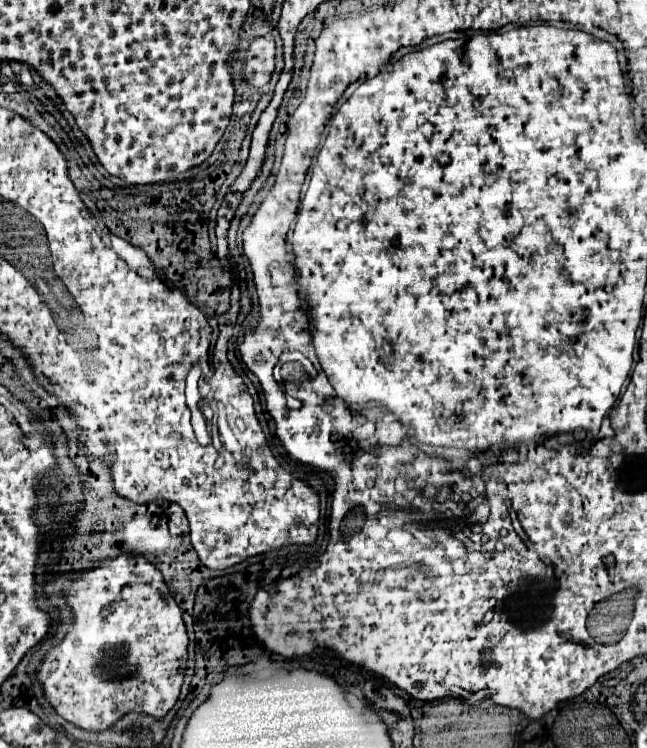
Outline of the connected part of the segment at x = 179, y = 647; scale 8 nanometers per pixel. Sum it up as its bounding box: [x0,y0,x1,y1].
[38,552,188,732]

